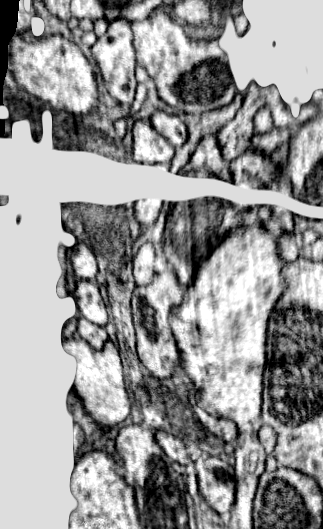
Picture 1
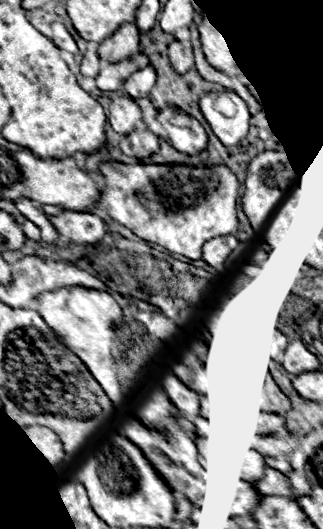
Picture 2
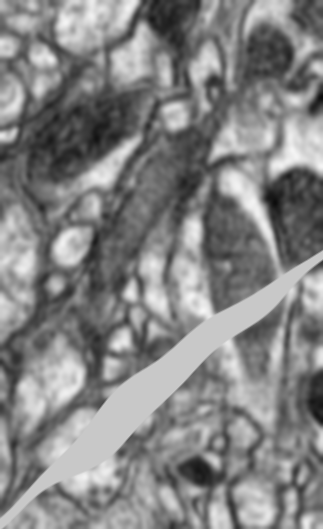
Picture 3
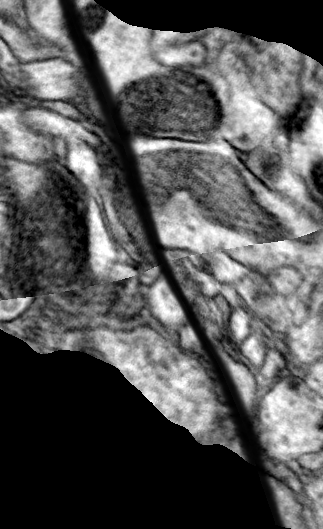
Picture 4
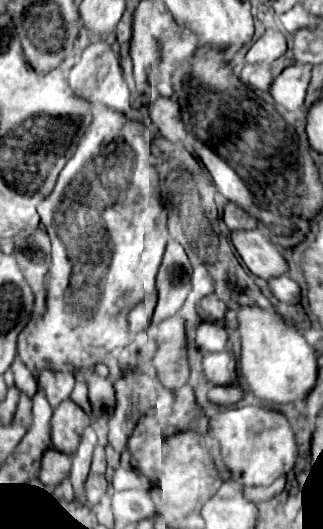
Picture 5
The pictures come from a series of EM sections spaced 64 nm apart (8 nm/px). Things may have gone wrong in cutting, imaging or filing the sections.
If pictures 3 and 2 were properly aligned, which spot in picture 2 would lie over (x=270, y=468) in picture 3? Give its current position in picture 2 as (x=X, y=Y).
(x=253, y=506)

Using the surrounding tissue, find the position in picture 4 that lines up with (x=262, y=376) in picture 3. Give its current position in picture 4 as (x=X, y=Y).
(x=281, y=231)

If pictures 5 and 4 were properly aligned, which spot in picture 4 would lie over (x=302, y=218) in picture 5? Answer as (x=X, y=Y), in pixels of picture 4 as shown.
(x=106, y=318)

